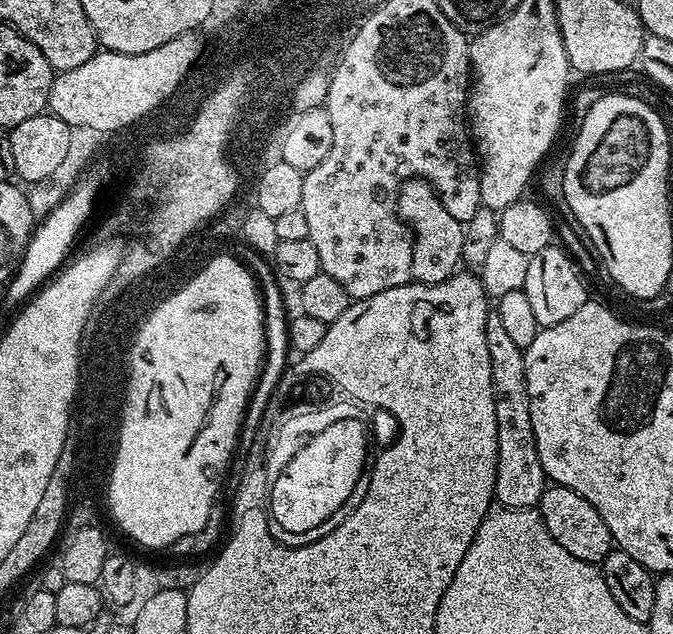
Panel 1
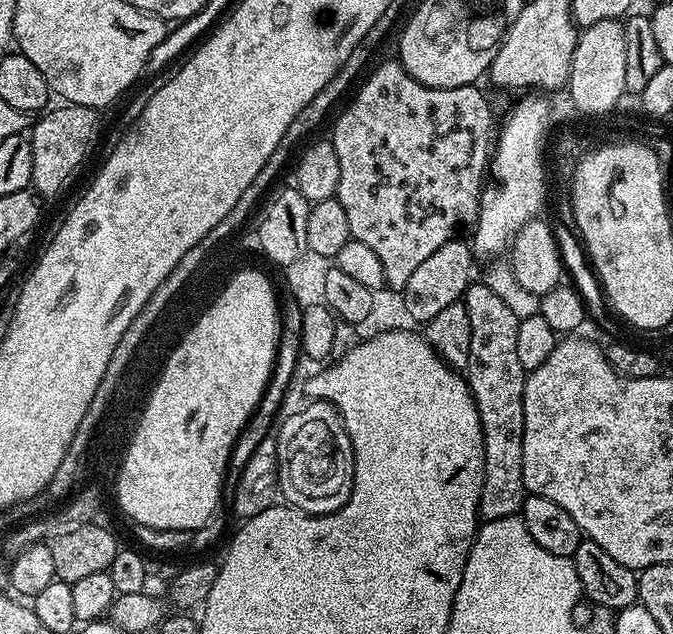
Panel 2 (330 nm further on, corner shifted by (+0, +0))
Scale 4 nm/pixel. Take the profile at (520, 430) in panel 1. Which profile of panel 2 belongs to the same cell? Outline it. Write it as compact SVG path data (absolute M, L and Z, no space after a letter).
M483 282L469 283L468 289L464 292L462 302L466 306L466 314L470 314L470 358L466 369L466 379L468 381L468 389L472 391L472 397L476 403L478 410L478 418L482 426L482 438L484 439L484 481L482 482L482 494L480 495L480 515L481 521L487 522L497 520L498 518L506 518L507 516L515 516L523 509L524 497L526 489L524 487L524 475L522 474L522 442L524 441L524 382L526 373L522 362L518 362L518 326L520 319L510 311L506 306L506 302L502 302L502 298L496 297L494 290L490 290L490 286L486 286Z

